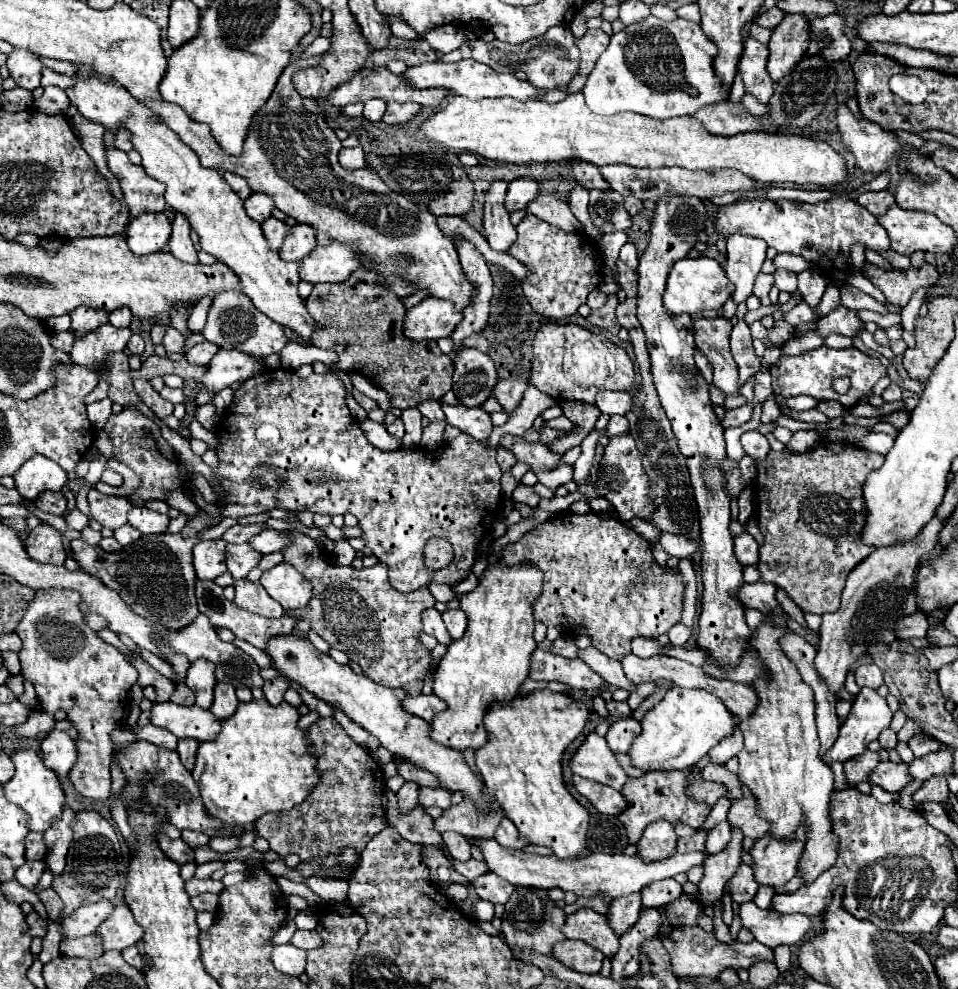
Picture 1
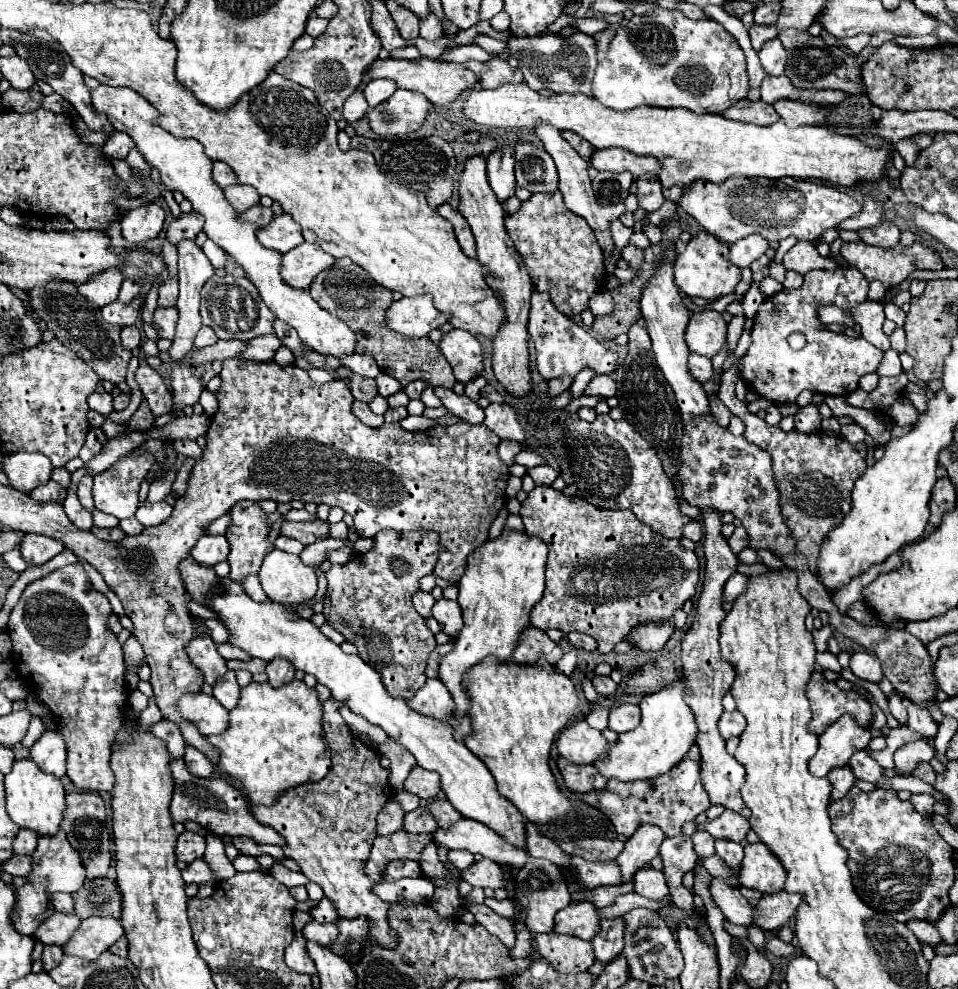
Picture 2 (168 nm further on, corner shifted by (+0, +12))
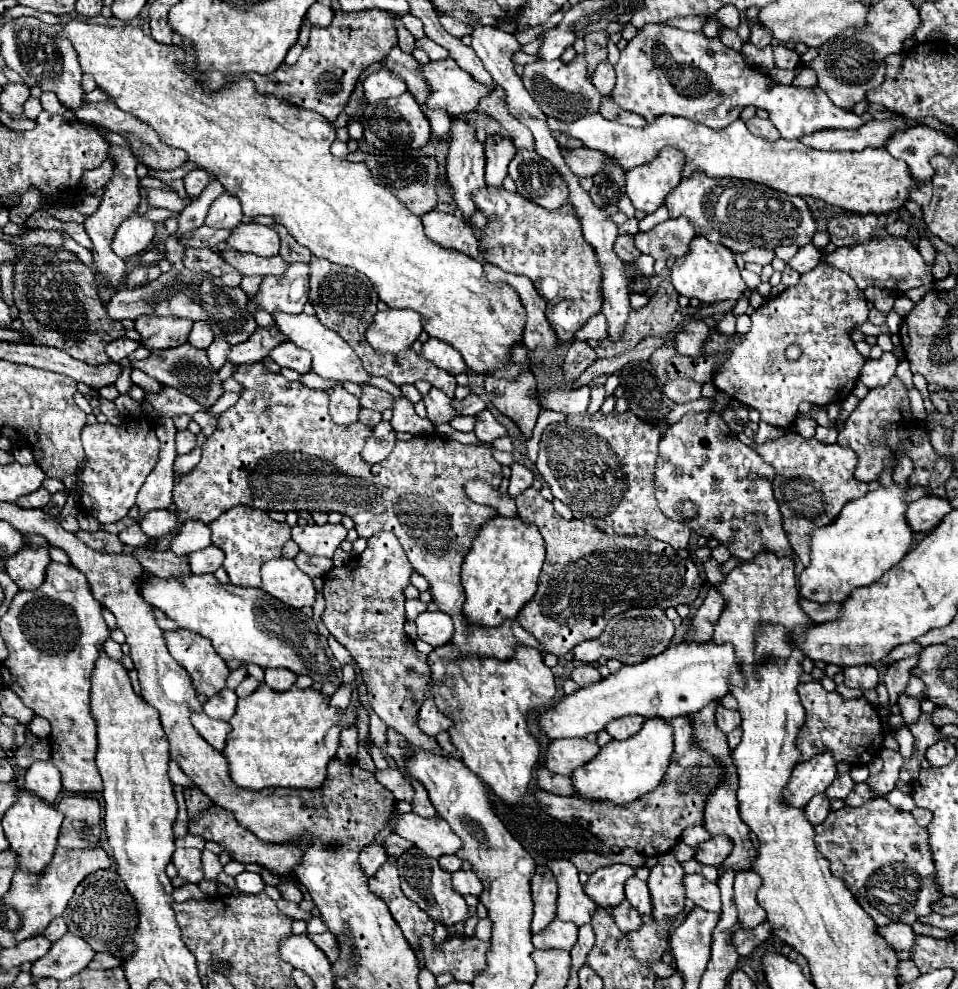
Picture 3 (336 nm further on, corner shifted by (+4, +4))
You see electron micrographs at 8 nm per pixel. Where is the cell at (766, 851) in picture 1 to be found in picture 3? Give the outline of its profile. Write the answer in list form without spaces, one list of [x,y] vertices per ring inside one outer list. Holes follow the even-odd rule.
[[[739,872],[735,876],[735,906],[741,928],[755,928],[765,922],[765,910],[757,904],[757,888],[761,878],[755,872]]]

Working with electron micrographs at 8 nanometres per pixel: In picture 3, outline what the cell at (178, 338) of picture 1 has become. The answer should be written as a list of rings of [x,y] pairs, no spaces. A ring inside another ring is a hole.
[[[139,316],[135,320],[135,330],[141,336],[141,346],[149,350],[175,348],[187,342],[193,322],[189,318],[159,318],[159,316]]]

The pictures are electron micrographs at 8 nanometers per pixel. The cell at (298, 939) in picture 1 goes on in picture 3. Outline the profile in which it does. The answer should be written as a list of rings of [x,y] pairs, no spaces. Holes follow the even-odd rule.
[[[325,932],[325,934],[309,934],[309,938],[325,952],[325,956],[329,958],[329,962],[335,962],[339,958],[339,942],[335,940],[335,936],[331,932]]]

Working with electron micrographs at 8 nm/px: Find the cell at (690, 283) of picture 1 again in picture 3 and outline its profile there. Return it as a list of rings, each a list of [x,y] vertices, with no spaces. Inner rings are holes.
[[[695,236],[691,240],[685,258],[677,258],[671,268],[671,280],[681,296],[697,298],[703,304],[713,304],[719,300],[739,300],[745,294],[747,284],[743,282],[739,268],[735,264],[733,252],[723,244],[713,244],[705,236]]]

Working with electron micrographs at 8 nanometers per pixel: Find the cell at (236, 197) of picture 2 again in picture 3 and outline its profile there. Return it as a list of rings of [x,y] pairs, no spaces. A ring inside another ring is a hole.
[[[225,192],[211,204],[207,218],[205,218],[205,226],[235,228],[237,224],[241,224],[241,218],[243,218],[243,212],[241,212],[239,200],[231,196],[229,192]]]

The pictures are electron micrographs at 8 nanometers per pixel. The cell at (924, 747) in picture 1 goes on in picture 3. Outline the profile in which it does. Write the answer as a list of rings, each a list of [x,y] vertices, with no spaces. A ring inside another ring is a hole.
[[[903,692],[903,694],[899,694],[897,704],[899,704],[899,708],[901,708],[901,714],[903,714],[907,726],[913,724],[913,722],[919,718],[919,714],[921,714],[919,704],[921,704],[921,702],[919,702],[917,698],[911,698],[911,696],[907,696],[907,694]]]

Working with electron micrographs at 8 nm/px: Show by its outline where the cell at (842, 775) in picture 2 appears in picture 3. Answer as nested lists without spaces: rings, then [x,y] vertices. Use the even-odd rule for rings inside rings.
[[[825,794],[815,796],[807,806],[805,806],[805,816],[807,820],[811,820],[813,826],[821,824],[829,814],[829,798]]]

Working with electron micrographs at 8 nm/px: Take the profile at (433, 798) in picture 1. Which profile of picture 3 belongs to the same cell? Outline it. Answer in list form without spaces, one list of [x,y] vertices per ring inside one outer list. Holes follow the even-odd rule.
[[[397,768],[375,770],[375,778],[377,778],[379,784],[383,784],[389,792],[393,792],[395,800],[407,800],[407,802],[411,802],[411,798],[413,798],[411,784],[407,784],[407,780],[403,778],[403,774],[401,774]]]

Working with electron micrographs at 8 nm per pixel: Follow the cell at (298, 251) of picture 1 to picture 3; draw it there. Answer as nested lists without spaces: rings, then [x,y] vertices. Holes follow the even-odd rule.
[[[239,224],[231,230],[227,244],[239,252],[251,252],[263,258],[279,254],[279,236],[273,228],[261,224]]]

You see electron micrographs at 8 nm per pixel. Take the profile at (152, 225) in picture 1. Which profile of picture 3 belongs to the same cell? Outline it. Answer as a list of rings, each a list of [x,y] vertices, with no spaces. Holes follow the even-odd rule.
[[[129,216],[113,236],[113,252],[119,258],[129,258],[143,252],[155,236],[155,224],[145,216]]]

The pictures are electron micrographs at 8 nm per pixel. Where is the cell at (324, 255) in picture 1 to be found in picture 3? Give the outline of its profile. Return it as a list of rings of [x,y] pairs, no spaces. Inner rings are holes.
[[[295,262],[289,264],[283,276],[265,276],[259,292],[249,298],[251,312],[255,314],[257,308],[265,312],[285,312],[285,314],[301,314],[303,306],[307,304],[309,292],[309,264]]]

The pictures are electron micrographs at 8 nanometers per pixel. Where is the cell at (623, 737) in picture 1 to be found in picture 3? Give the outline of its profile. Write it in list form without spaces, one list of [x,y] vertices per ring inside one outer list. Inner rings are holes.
[[[627,716],[627,718],[617,718],[613,722],[607,724],[607,732],[615,738],[615,740],[627,740],[631,736],[635,736],[641,726],[643,726],[645,718],[643,716]]]

